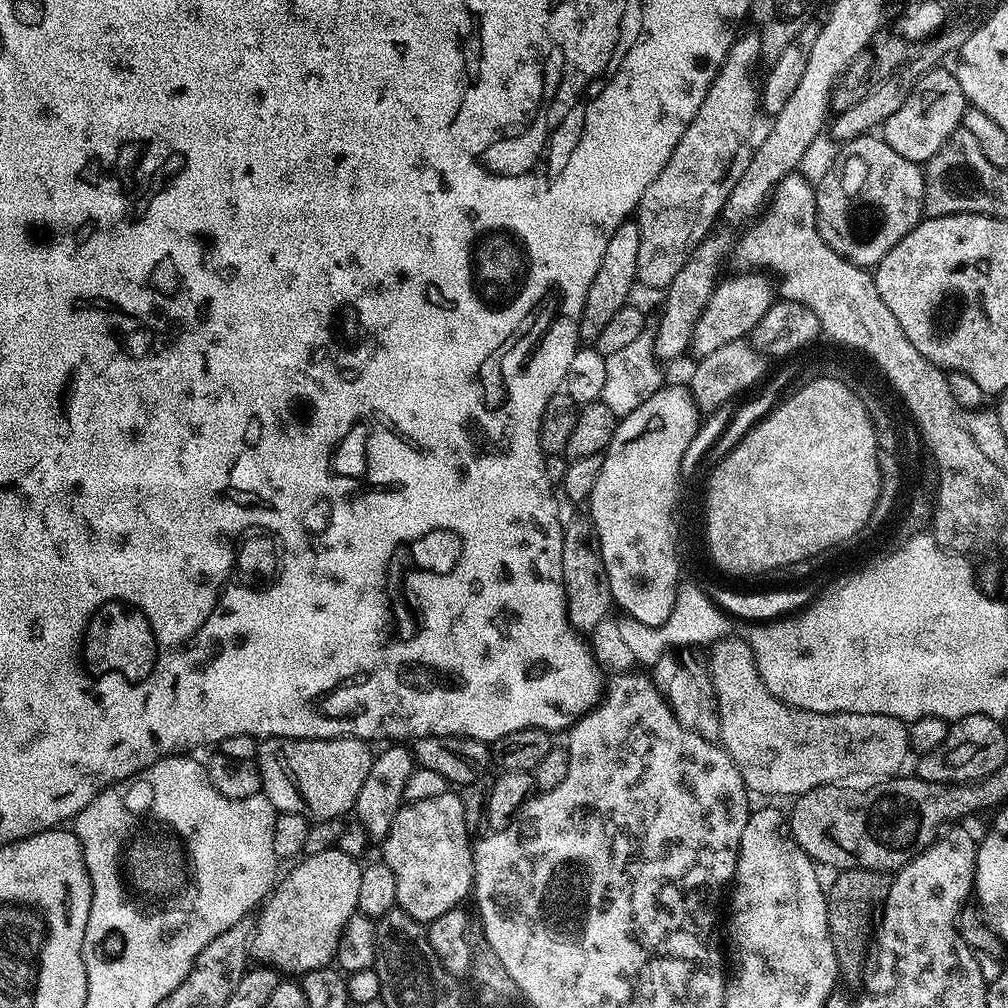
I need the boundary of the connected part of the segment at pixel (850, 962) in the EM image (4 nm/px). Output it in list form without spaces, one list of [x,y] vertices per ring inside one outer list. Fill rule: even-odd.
[[[846,868],[835,873],[836,877],[826,888],[828,897],[828,929],[836,955],[839,977],[848,982],[847,987],[859,989],[864,979],[866,957],[870,951],[870,937],[878,909],[883,905],[889,877],[873,868]]]

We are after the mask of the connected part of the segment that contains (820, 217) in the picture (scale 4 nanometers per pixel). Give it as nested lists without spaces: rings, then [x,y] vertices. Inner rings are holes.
[[[879,135],[847,141],[824,172],[816,190],[816,225],[830,250],[860,268],[871,269],[924,216],[921,165],[902,158]]]

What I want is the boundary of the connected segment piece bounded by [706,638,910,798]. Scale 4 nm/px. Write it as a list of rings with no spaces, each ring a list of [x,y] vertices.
[[[721,638],[711,645],[712,653],[706,669],[712,680],[717,714],[720,716],[720,738],[728,757],[736,763],[742,782],[749,793],[760,796],[795,798],[824,784],[840,784],[847,776],[892,778],[901,771],[904,759],[910,756],[908,724],[886,714],[854,714],[853,712],[807,712],[782,703],[762,682],[758,666],[747,639]]]

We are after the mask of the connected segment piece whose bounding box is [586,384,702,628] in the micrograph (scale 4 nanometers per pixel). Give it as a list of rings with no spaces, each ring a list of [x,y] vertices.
[[[672,384],[669,388],[657,387],[656,392],[641,401],[633,413],[626,414],[617,423],[614,438],[607,450],[602,454],[604,461],[602,462],[602,470],[598,470],[598,482],[594,482],[594,490],[588,495],[586,501],[586,509],[588,508],[589,512],[587,515],[590,517],[590,523],[594,529],[594,539],[599,547],[600,557],[608,575],[615,607],[617,609],[621,608],[627,619],[637,620],[652,628],[661,627],[670,617],[670,612],[675,606],[677,589],[682,583],[682,578],[676,574],[676,553],[672,549],[672,488],[676,488],[676,460],[680,460],[681,453],[685,453],[685,449],[690,446],[690,442],[695,437],[701,423],[702,413],[696,407],[696,403],[692,400],[691,391],[685,385],[684,388],[680,384]]]

